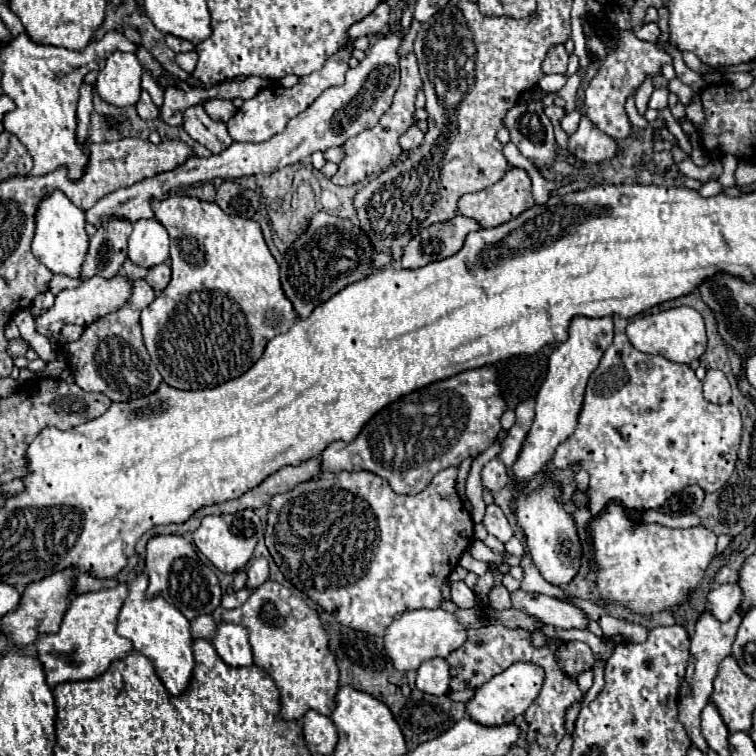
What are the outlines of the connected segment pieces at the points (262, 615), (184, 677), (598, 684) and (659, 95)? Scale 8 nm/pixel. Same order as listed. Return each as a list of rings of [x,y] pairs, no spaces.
[[[267,580],[261,588],[253,590],[253,594],[249,596],[249,600],[235,608],[235,610],[223,610],[221,616],[223,622],[233,622],[239,626],[245,626],[249,630],[249,644],[253,648],[253,664],[263,668],[275,682],[277,690],[279,690],[279,716],[283,720],[299,720],[303,718],[303,714],[307,710],[315,710],[319,714],[329,716],[335,708],[335,694],[339,690],[339,670],[335,664],[335,656],[329,650],[329,638],[327,632],[317,616],[317,612],[313,612],[303,598],[295,596],[291,590],[287,590],[285,586],[281,586],[279,582]]]
[[[139,574],[129,584],[129,596],[119,612],[117,634],[129,638],[133,642],[133,648],[151,660],[157,676],[161,678],[169,694],[179,696],[185,692],[193,676],[195,660],[193,660],[193,648],[191,648],[193,646],[191,626],[189,626],[189,620],[175,606],[171,606],[165,598],[149,600],[145,596],[145,590],[147,590],[147,576]]]
[[[599,662],[593,670],[595,670],[595,680],[593,680],[593,686],[589,688],[589,692],[583,696],[583,704],[587,704],[587,702],[591,702],[591,700],[595,700],[597,698],[597,694],[601,692],[601,688],[603,688],[603,662]]]
[[[655,88],[653,94],[651,94],[651,100],[649,100],[649,108],[655,108],[655,110],[665,108],[667,106],[667,96],[669,96],[667,88]]]

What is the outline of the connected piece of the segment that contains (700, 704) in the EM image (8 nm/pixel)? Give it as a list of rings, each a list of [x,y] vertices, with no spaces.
[[[741,610],[735,612],[731,616],[729,622],[719,622],[711,612],[701,612],[697,624],[695,624],[695,634],[691,638],[691,658],[689,658],[689,664],[687,664],[687,674],[685,674],[685,682],[689,684],[689,696],[681,698],[679,700],[679,720],[681,724],[685,726],[691,742],[701,750],[701,752],[707,752],[707,742],[701,734],[701,710],[705,708],[705,704],[709,702],[709,696],[713,692],[713,678],[717,676],[717,668],[719,668],[719,662],[731,654],[731,644],[735,640],[735,634],[737,634],[737,628],[741,624]]]

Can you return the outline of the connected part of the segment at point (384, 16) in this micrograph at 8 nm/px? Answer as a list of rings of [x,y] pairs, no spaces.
[[[381,2],[369,16],[365,16],[361,22],[355,22],[349,28],[349,42],[345,48],[351,48],[359,36],[369,36],[369,34],[381,32],[387,26],[387,22],[389,22],[389,6],[385,2]]]

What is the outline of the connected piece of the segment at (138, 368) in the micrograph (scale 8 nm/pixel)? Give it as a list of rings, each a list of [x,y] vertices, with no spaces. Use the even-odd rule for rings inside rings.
[[[135,280],[133,296],[121,310],[85,326],[79,340],[65,342],[59,348],[61,352],[67,352],[67,366],[73,372],[77,386],[87,392],[101,392],[113,402],[129,402],[133,398],[141,398],[157,390],[163,378],[145,350],[139,324],[141,310],[149,306],[153,298],[153,288],[145,280]]]

